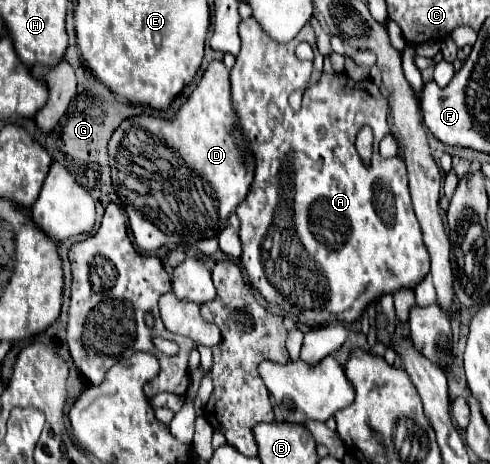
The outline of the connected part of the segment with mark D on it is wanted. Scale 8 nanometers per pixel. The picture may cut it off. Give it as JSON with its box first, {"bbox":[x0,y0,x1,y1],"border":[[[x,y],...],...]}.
{"bbox":[107,61,253,253],"border":[[[211,61],[197,85],[197,97],[191,97],[175,117],[163,119],[149,113],[125,119],[107,141],[107,161],[117,195],[127,211],[129,225],[137,247],[143,253],[159,247],[175,247],[195,243],[199,239],[217,237],[227,225],[229,213],[245,199],[253,179],[253,157],[235,131],[235,113],[231,107],[229,69],[223,61]]]}

